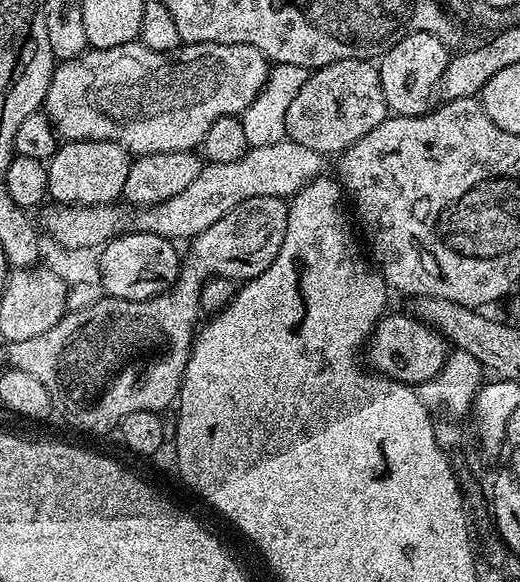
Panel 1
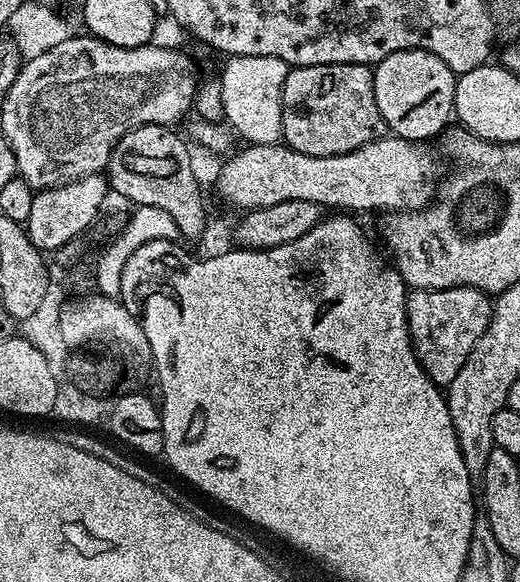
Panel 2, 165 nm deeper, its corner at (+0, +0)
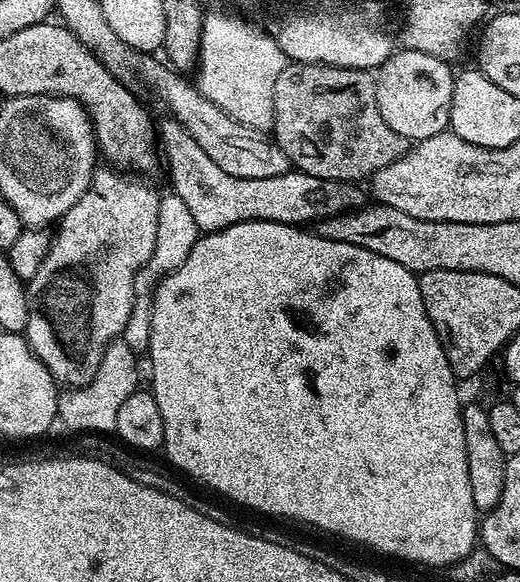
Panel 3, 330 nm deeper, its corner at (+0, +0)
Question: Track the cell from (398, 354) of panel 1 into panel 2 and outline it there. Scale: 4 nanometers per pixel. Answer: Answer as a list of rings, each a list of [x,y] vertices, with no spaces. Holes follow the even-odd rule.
[[[458,286],[442,290],[413,288],[406,298],[406,322],[418,362],[435,384],[447,386],[454,382],[458,370],[466,366],[470,350],[488,329],[494,300],[477,288]]]

